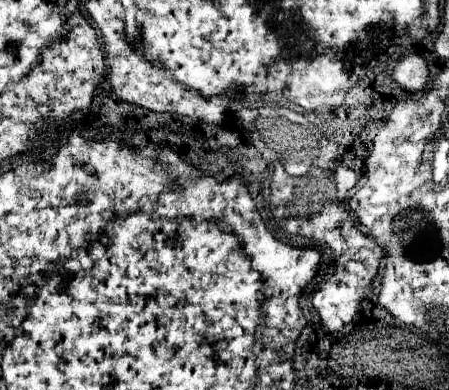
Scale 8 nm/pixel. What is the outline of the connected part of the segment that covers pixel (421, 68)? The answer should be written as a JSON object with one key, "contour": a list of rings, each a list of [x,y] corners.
{"contour":[[[408,55],[394,67],[394,79],[406,91],[422,91],[428,83],[428,65],[418,55]]]}

